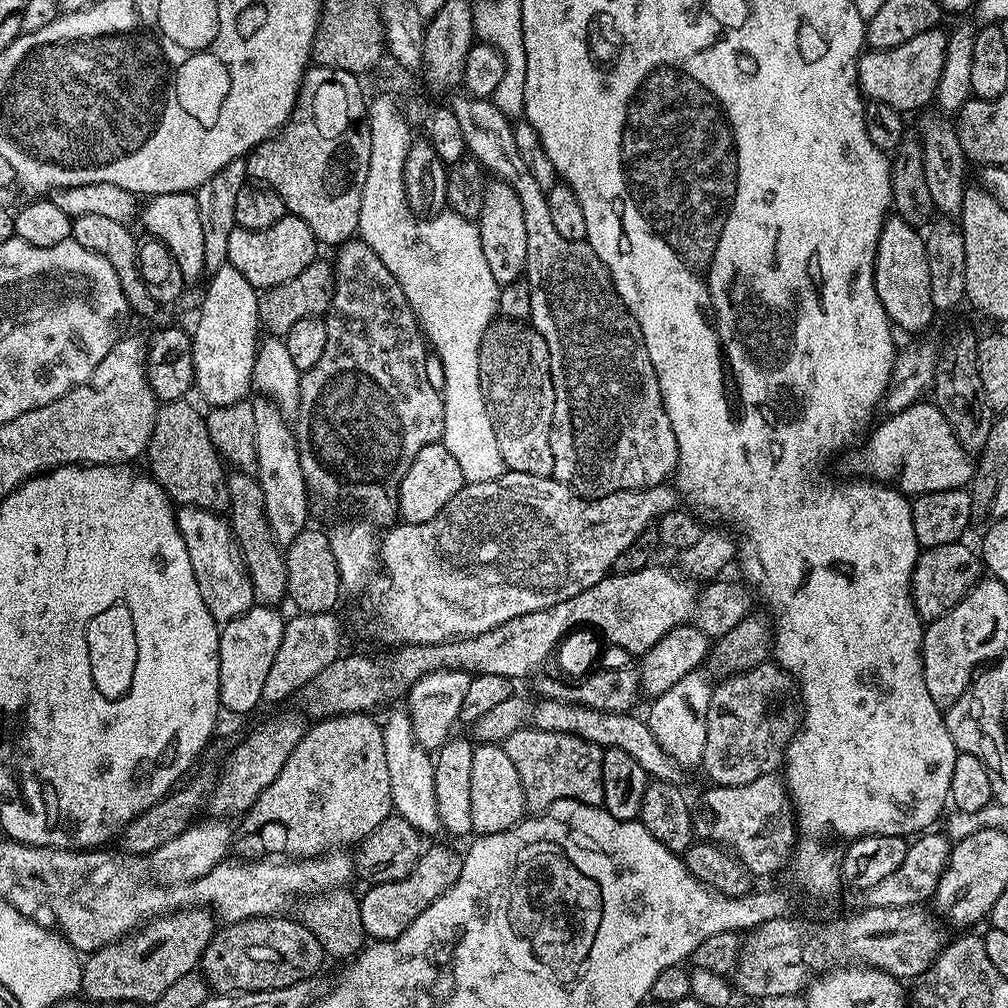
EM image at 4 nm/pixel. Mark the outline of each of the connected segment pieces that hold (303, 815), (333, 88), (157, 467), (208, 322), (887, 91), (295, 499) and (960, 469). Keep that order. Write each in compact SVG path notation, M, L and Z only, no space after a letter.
M351 712L345 716L320 718L304 733L302 742L294 746L294 754L286 758L282 774L258 794L254 806L243 813L238 824L234 848L244 858L311 858L341 846L356 846L372 833L388 816L393 815L390 794L390 770L386 767L384 729L367 712Z
M319 66L309 67L300 83L300 92L296 96L296 105L290 114L290 118L275 136L272 136L268 140L263 140L259 146L253 148L248 153L246 163L248 165L249 177L253 181L259 182L261 185L267 186L272 191L277 192L282 198L282 202L286 202L289 213L298 218L302 218L302 222L306 222L306 226L310 226L314 238L321 245L332 244L331 246L339 246L353 239L358 232L358 214L362 210L362 186L366 186L366 170L370 170L368 106L366 103L366 95L360 88L360 80L358 79L357 73L347 72L346 70L334 70L333 68L322 68Z
M187 399L169 400L157 407L154 428L150 434L146 453L146 461L148 460L149 466L152 467L150 475L159 484L161 490L167 494L173 505L185 508L203 508L206 512L220 514L228 507L228 491L224 481L226 470L220 456L216 453L215 446L210 442L210 434L206 430L202 412L188 403Z
M230 263L211 273L196 329L191 329L194 354L194 388L208 406L226 406L245 399L253 391L252 370L261 333L258 290Z
M937 26L926 30L918 34L918 38L910 38L910 42L902 42L902 46L865 51L856 65L861 93L869 101L877 100L886 106L894 106L894 110L901 114L931 105L948 45L948 32L942 29Z
M260 398L253 403L254 446L256 447L256 466L254 475L262 490L262 502L270 534L277 544L286 546L298 538L309 527L308 483L300 469L300 452L296 448L295 435L284 425L285 417L267 399Z
M917 402L900 412L893 412L885 424L867 433L860 464L867 475L877 482L887 482L909 497L924 492L964 488L971 481L973 457L958 442L950 422L935 402Z

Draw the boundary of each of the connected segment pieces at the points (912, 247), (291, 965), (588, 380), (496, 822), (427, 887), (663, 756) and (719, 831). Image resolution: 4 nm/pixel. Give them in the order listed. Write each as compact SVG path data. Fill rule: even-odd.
M895 214L885 219L876 243L874 290L878 290L885 317L899 331L901 328L904 332L920 332L934 317L930 298L930 266L926 262L924 236Z
M255 916L253 920L239 920L236 924L230 924L221 927L219 931L217 931L215 935L213 935L212 939L209 940L208 945L206 946L206 950L202 954L202 958L200 959L200 963L198 965L199 971L204 973L204 979L207 980L209 989L211 989L211 991L216 994L235 994L237 992L261 992L262 990L270 990L271 988L281 988L282 986L294 986L294 982L302 982L303 980L313 979L313 977L315 977L317 973L319 973L316 971L319 970L320 963L322 963L323 960L326 960L326 953L324 951L324 948L318 942L318 938L314 938L314 934L312 933L312 931L310 931L303 922L301 922L299 919L296 920L288 920L288 919L292 919L292 918L285 918L284 916Z
M464 94L459 95L450 101L450 107L454 118L458 118L458 126L462 126L462 138L467 155L471 159L477 160L483 166L485 173L492 175L493 172L496 175L493 177L497 181L508 184L514 190L514 194L518 196L518 202L522 204L522 219L526 222L526 283L530 294L530 323L538 334L542 334L542 338L550 350L550 378L554 386L554 414L552 415L552 433L550 434L550 450L554 454L552 476L585 498L599 498L615 492L633 492L636 488L652 488L655 484L665 483L675 473L676 462L680 459L678 442L674 438L674 426L670 426L670 418L664 409L662 390L658 386L658 374L654 374L654 362L650 362L650 354L646 354L646 342L642 338L642 330L638 326L638 322L628 311L628 307L620 301L620 296L616 293L611 278L608 277L604 263L598 258L598 254L594 254L588 241L570 242L570 238L562 238L562 234L558 234L558 229L553 226L547 195L538 186L538 182L534 182L530 170L526 170L526 162L522 162L521 156L518 155L518 146L515 145L512 134L513 121L504 116L492 104L491 99L478 100Z
M477 743L473 747L474 762L470 765L470 822L472 832L476 836L498 834L502 830L510 830L526 816L524 791L518 778L518 770L514 770L514 762L510 762L510 754L498 744Z
M425 847L414 870L410 870L406 878L371 885L367 889L369 892L359 897L365 937L372 942L398 938L398 934L402 934L402 930L406 930L406 926L410 926L410 922L414 922L414 918L418 918L418 914L430 906L430 902L442 898L442 894L446 894L446 890L458 882L461 859L461 853L450 848Z
M559 698L551 699L540 700L537 704L533 703L531 705L531 727L538 729L540 732L561 732L562 734L577 736L586 742L598 745L602 750L605 748L626 750L626 754L630 754L630 758L634 758L634 762L638 762L638 766L642 766L642 770L647 772L652 780L675 781L677 779L676 775L681 775L680 765L672 761L670 754L666 754L666 750L662 750L662 746L658 746L658 742L650 734L647 719L640 717L639 720L636 714L632 712L594 710L590 706L571 704Z
M779 775L754 778L754 782L746 782L742 786L708 786L691 805L692 830L701 841L718 844L728 849L747 866L753 877L772 876L780 867L793 859L798 833L794 805L788 795L785 781Z

